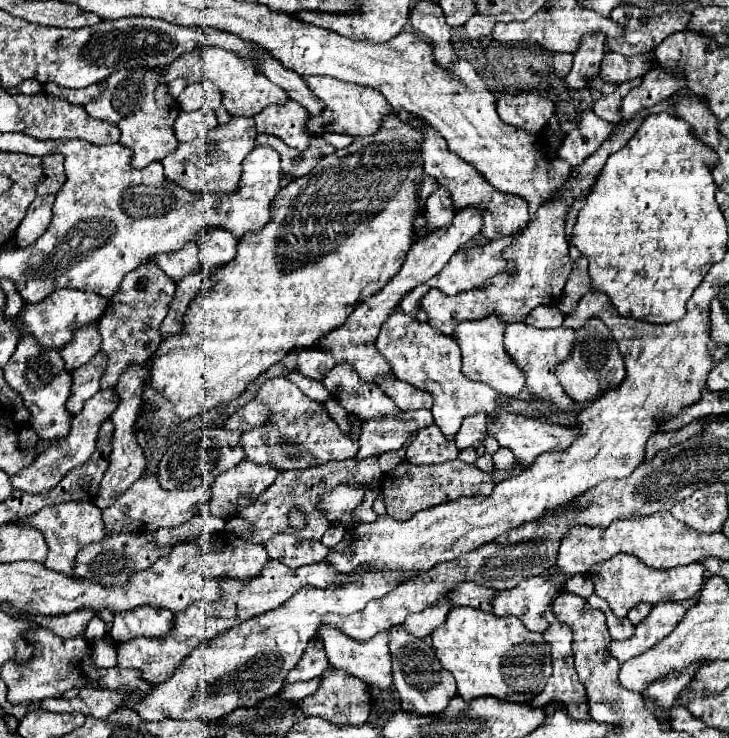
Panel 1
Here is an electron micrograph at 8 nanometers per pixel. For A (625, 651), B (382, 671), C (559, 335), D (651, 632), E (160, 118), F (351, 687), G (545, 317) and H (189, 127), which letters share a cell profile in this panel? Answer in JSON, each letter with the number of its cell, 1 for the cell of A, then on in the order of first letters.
{"A":1,"B":2,"C":3,"D":1,"E":4,"F":5,"G":6,"H":7}

